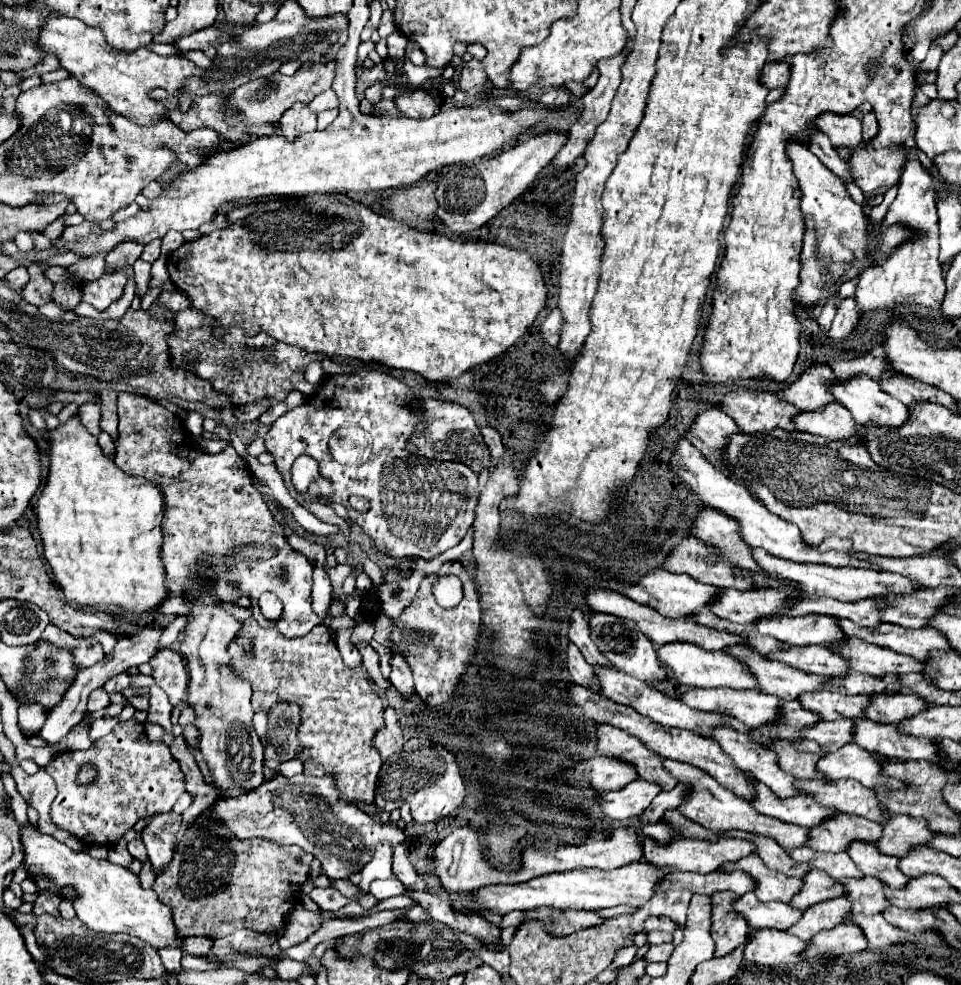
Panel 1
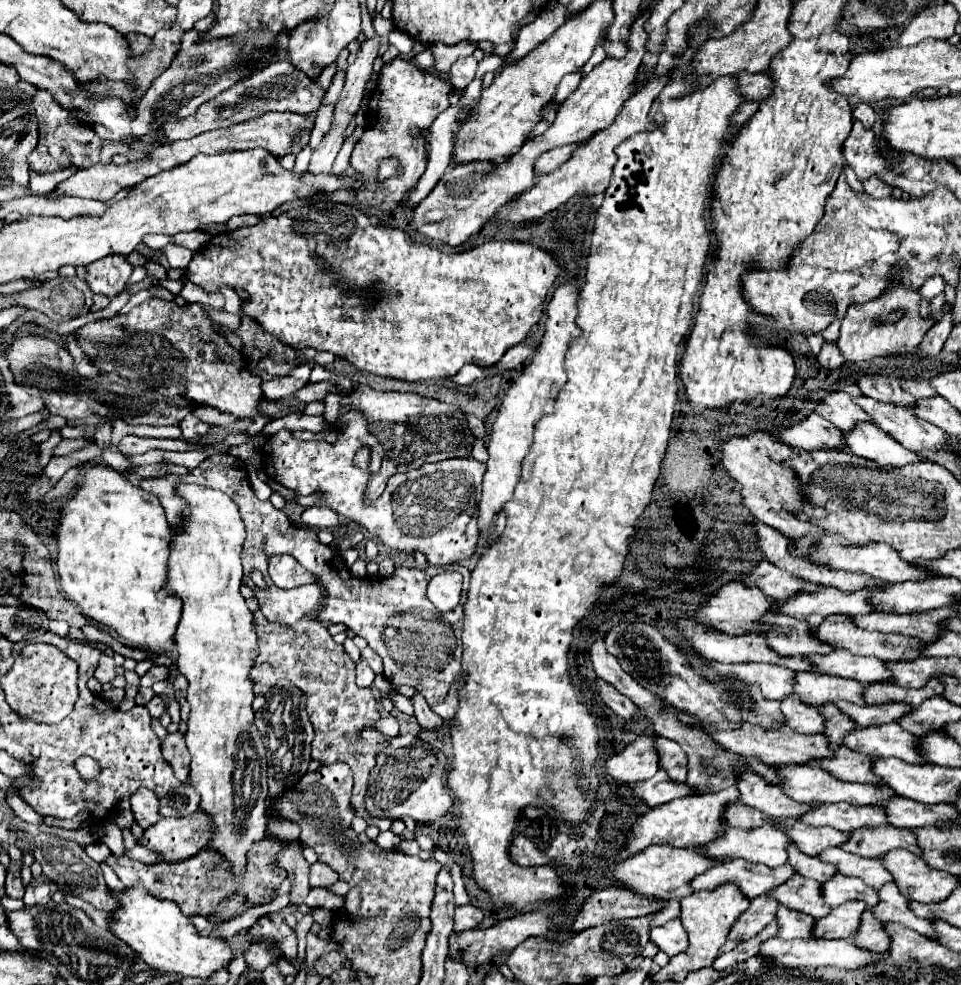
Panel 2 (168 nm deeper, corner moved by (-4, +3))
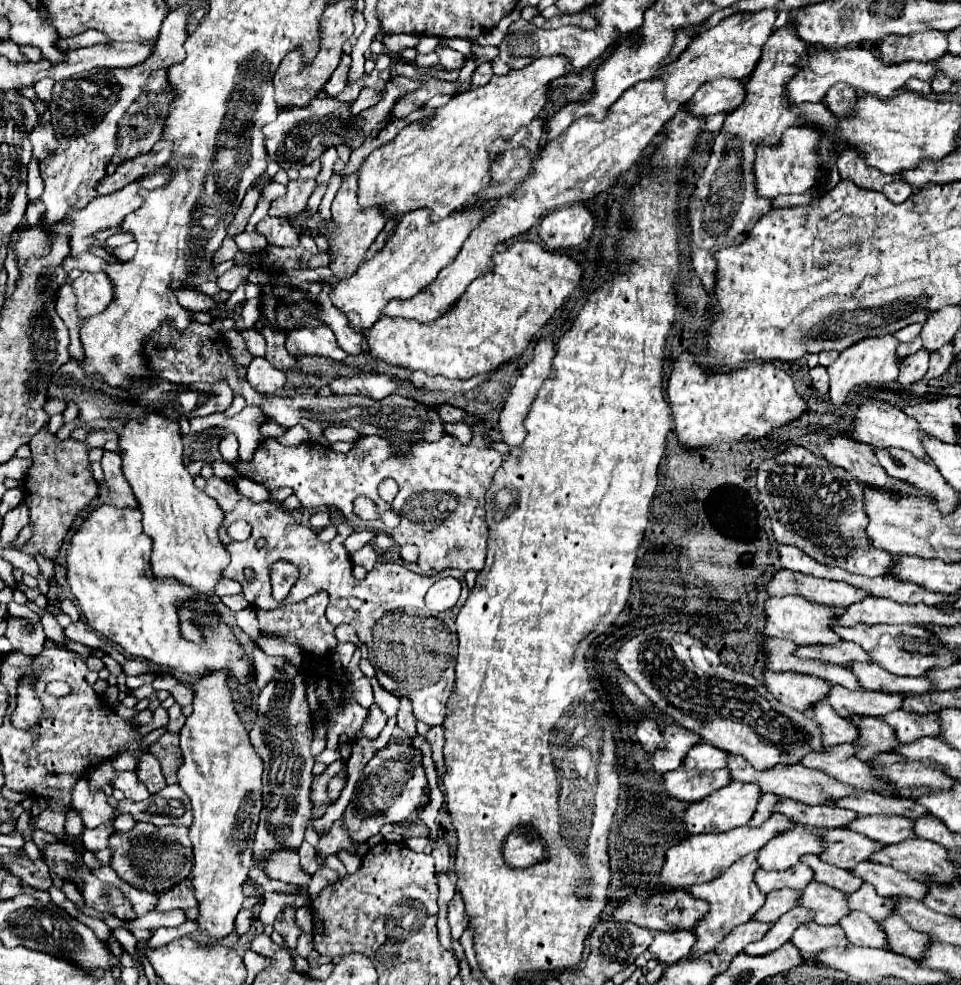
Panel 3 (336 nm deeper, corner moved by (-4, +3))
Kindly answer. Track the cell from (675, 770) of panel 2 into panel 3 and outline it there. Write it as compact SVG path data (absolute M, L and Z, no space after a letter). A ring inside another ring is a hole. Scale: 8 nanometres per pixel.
M700 742L698 746L690 748L688 758L684 760L682 766L696 770L718 770L726 766L726 758L728 754L724 750L718 750L710 742Z

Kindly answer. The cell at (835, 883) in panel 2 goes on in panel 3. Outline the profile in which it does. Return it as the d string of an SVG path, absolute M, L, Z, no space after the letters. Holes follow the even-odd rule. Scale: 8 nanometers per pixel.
M862 884L860 890L856 890L848 896L848 906L850 906L850 910L866 912L876 922L884 922L886 918L890 918L894 914L896 900L894 898L882 898L876 894L874 886Z

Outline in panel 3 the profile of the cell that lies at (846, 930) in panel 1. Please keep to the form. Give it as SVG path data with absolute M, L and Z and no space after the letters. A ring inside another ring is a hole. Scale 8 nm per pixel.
M898 916L884 920L880 926L888 934L890 950L902 956L910 956L914 960L922 958L922 950L926 950L926 942L934 942L928 934L912 930L910 924L906 924L906 920Z

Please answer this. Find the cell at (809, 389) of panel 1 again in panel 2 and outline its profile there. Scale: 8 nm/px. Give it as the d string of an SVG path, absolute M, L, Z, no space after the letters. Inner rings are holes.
M846 384L846 386L842 386L842 390L830 390L830 392L826 392L826 398L820 400L820 402L816 402L814 410L822 418L826 418L828 422L832 422L836 428L848 432L854 426L854 422L858 422L858 420L870 420L868 414L860 406L856 406L852 402L852 398L860 396L860 394L862 392L860 392L860 388L856 384Z

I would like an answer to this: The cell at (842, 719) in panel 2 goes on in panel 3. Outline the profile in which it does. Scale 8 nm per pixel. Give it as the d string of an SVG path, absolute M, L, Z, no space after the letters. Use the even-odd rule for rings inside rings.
M850 716L850 722L858 724L860 738L856 742L858 758L864 758L864 762L874 760L882 752L894 752L898 750L900 742L894 734L894 728L884 722L884 718L860 718L860 716Z

